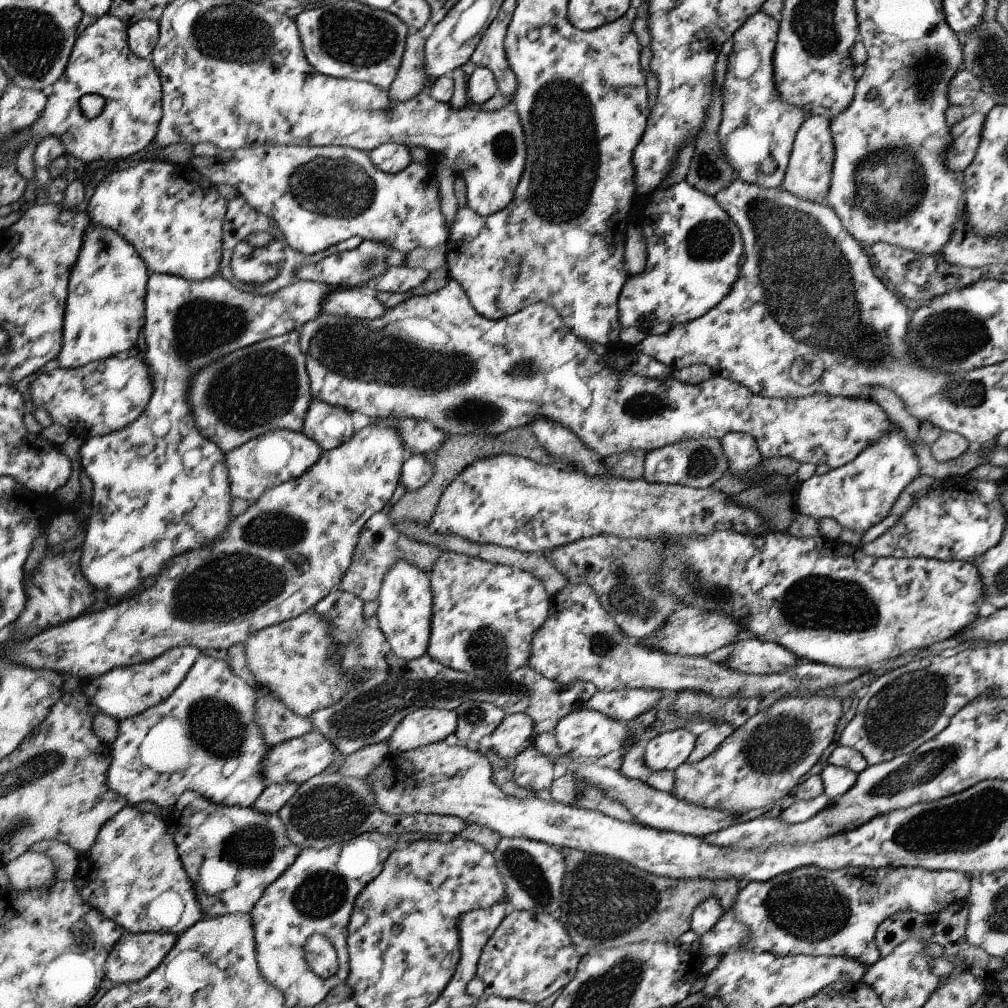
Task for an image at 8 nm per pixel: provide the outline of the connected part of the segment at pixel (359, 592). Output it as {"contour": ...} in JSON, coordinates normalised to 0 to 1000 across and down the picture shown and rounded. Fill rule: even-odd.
{"contour":[[[386,506],[375,507],[371,512],[368,512],[363,522],[361,522],[357,532],[356,540],[352,544],[351,556],[348,559],[348,566],[340,571],[340,575],[335,581],[337,586],[347,586],[354,592],[357,592],[360,597],[373,595],[377,582],[379,581],[383,568],[394,559],[401,557],[429,571],[430,564],[438,550],[442,550],[444,546],[438,546],[433,541],[427,540],[426,536],[415,537],[407,534],[405,530],[399,530],[391,524],[386,513]]]}

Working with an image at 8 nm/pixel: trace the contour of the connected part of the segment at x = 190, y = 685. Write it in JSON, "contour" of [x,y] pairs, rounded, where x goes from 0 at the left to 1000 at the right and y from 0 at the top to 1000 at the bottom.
{"contour":[[[198,649],[196,657],[193,658],[193,661],[189,663],[182,677],[165,694],[147,702],[141,709],[130,710],[118,715],[115,734],[109,739],[113,752],[110,756],[109,766],[107,766],[108,781],[112,785],[119,787],[119,790],[125,791],[128,800],[134,800],[139,796],[152,796],[156,798],[157,804],[163,804],[172,801],[183,786],[192,785],[204,792],[204,794],[217,799],[250,801],[254,794],[257,793],[257,790],[264,784],[259,758],[261,757],[261,750],[268,743],[262,736],[260,722],[253,714],[253,698],[256,696],[256,692],[254,684],[229,666],[228,657]]]}

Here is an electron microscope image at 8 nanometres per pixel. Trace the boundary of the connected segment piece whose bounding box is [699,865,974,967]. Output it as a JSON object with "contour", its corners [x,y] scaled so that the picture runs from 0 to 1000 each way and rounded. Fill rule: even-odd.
{"contour":[[[917,860],[790,861],[763,874],[744,874],[733,886],[729,899],[717,906],[705,924],[693,930],[695,945],[700,950],[730,940],[748,940],[773,949],[841,949],[862,959],[873,949],[869,924],[882,910],[899,904],[925,908],[945,895],[958,895],[964,871],[955,865]]]}

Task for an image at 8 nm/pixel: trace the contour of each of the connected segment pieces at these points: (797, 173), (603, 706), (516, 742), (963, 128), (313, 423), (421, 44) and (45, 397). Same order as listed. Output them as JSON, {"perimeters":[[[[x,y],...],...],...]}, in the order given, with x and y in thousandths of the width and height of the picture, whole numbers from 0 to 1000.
{"perimeters":[[[[816,115],[802,116],[789,135],[784,164],[775,186],[795,197],[809,201],[817,200],[823,188],[827,158],[828,145],[822,119]]],[[[651,684],[593,685],[578,702],[599,707],[602,711],[620,717],[651,700],[658,688]]],[[[504,707],[485,731],[495,751],[510,753],[518,743],[532,735],[531,717],[523,707]]],[[[970,111],[959,114],[943,126],[943,144],[936,155],[937,165],[945,172],[955,172],[967,158],[978,114]]],[[[321,398],[309,401],[300,428],[322,447],[331,446],[352,431],[345,408]]],[[[419,31],[406,33],[403,50],[400,52],[399,65],[393,74],[392,81],[385,88],[388,98],[402,100],[411,97],[424,85],[422,81],[423,40]]],[[[127,351],[97,356],[79,365],[59,364],[32,379],[34,402],[49,407],[55,419],[81,437],[129,424],[147,404],[152,392],[151,369],[143,357]]]]}

